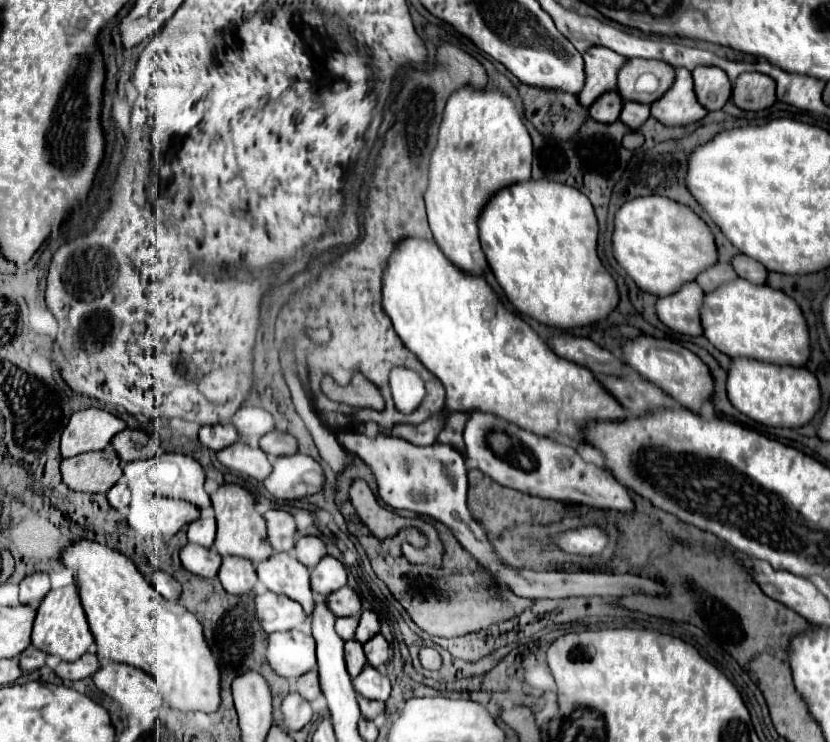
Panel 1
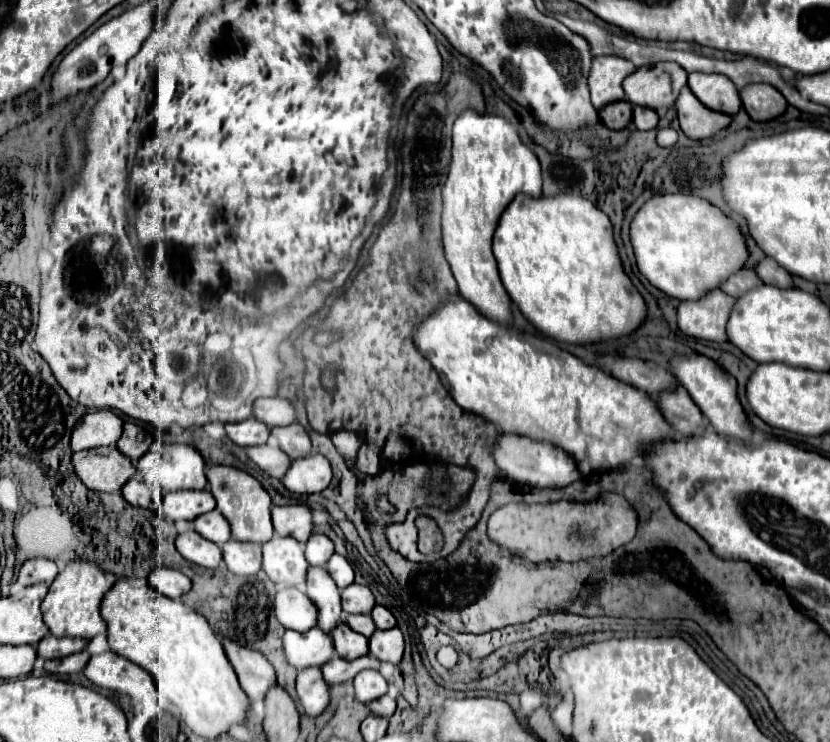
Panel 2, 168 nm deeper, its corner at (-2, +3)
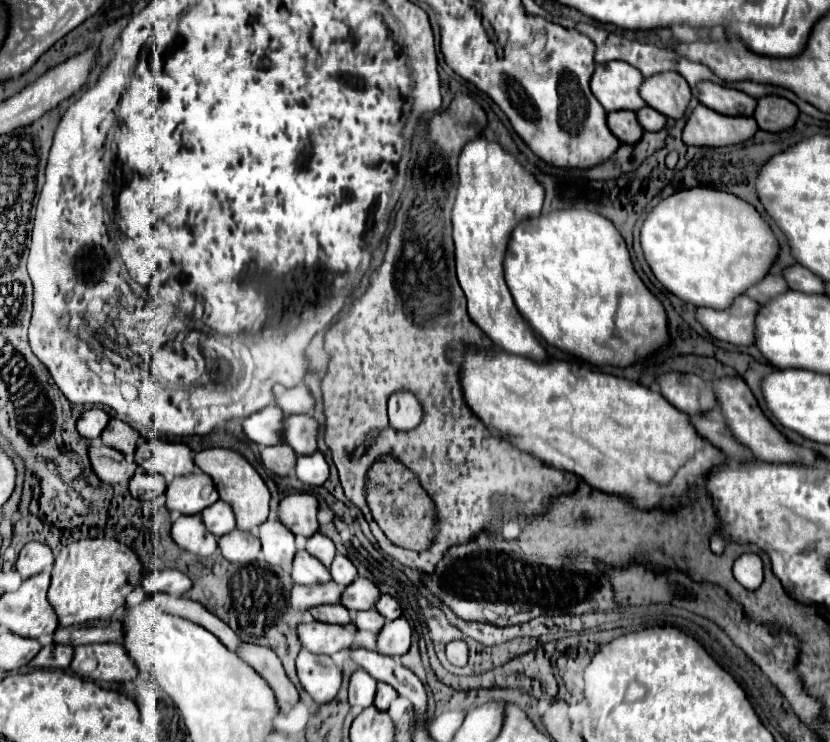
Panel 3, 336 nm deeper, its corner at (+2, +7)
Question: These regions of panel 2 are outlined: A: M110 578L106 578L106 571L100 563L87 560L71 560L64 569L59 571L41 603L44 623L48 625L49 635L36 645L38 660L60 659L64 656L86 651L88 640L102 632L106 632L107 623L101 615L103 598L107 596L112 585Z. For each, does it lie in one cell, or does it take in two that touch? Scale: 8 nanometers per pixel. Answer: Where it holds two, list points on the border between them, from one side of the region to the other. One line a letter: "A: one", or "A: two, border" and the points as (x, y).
A: two, border (49, 635), (68, 635), (85, 638)

